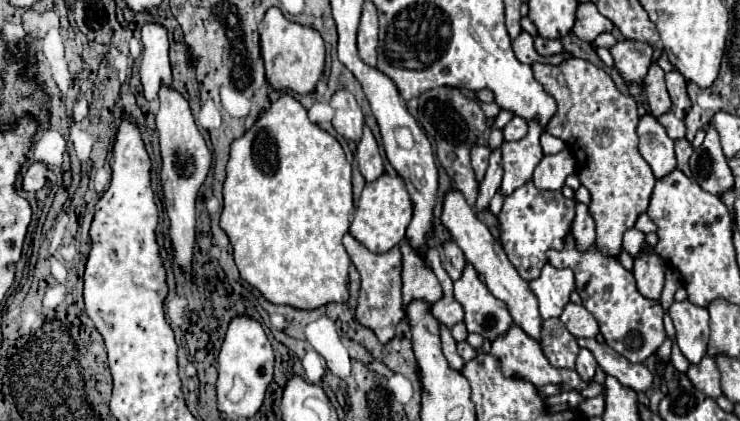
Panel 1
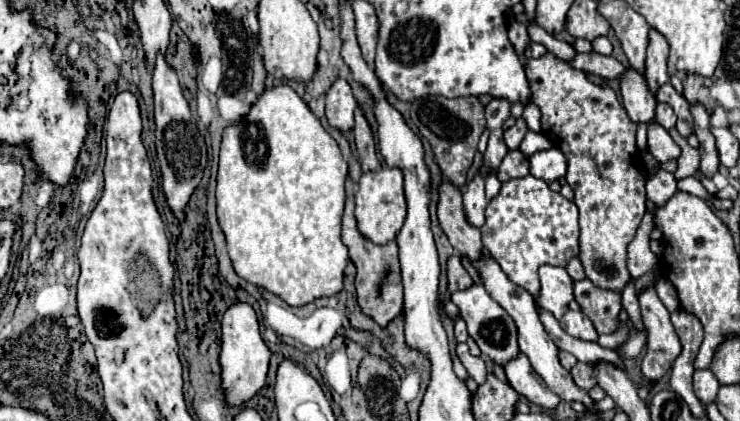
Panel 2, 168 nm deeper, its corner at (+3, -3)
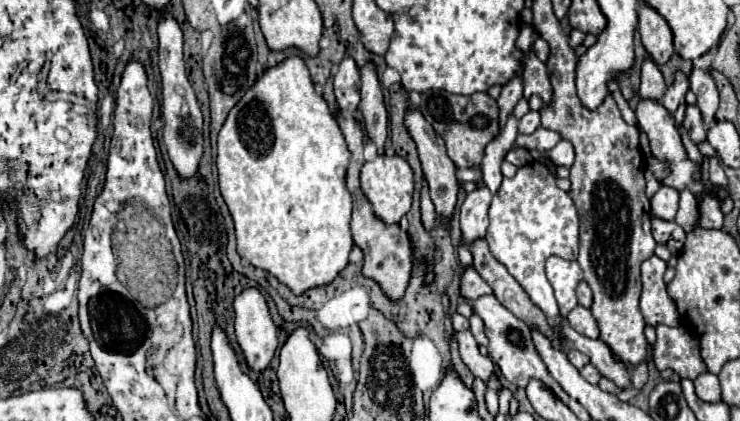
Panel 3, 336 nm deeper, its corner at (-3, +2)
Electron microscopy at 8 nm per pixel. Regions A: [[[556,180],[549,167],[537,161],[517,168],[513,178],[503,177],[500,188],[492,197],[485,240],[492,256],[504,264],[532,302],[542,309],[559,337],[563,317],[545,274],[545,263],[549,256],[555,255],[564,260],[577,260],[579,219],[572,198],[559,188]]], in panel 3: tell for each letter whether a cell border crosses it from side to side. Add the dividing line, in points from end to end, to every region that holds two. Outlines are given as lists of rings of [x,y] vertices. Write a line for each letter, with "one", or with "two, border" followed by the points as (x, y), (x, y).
A: one

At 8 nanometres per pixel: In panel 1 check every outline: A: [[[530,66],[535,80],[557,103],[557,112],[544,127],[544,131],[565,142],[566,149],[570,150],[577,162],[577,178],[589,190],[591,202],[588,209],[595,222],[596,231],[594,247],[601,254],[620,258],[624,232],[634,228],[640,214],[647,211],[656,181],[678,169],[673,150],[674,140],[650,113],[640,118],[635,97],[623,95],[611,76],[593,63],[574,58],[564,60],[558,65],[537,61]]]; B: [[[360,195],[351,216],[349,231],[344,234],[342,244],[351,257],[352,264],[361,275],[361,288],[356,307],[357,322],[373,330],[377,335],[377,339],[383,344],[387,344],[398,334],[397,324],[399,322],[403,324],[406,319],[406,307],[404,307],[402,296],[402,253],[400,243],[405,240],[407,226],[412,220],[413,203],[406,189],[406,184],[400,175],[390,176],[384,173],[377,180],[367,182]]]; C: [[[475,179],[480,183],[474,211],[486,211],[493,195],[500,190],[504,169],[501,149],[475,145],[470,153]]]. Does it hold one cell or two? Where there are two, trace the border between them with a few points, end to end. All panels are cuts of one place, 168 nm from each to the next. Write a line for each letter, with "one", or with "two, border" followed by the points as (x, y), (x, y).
A: two, border (640, 118), (636, 127), (638, 137), (637, 148), (649, 166), (655, 181)
B: two, border (347, 231), (371, 251), (386, 251), (395, 245), (399, 245)
C: two, border (491, 149), (488, 155), (488, 164), (480, 183)

